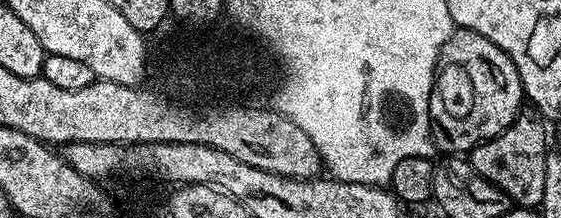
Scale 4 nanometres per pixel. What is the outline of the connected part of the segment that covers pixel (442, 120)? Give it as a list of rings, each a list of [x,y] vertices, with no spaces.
[[[456,28],[441,48],[435,87],[431,89],[436,143],[447,152],[470,152],[513,125],[524,102],[521,76],[506,52],[477,32]]]

